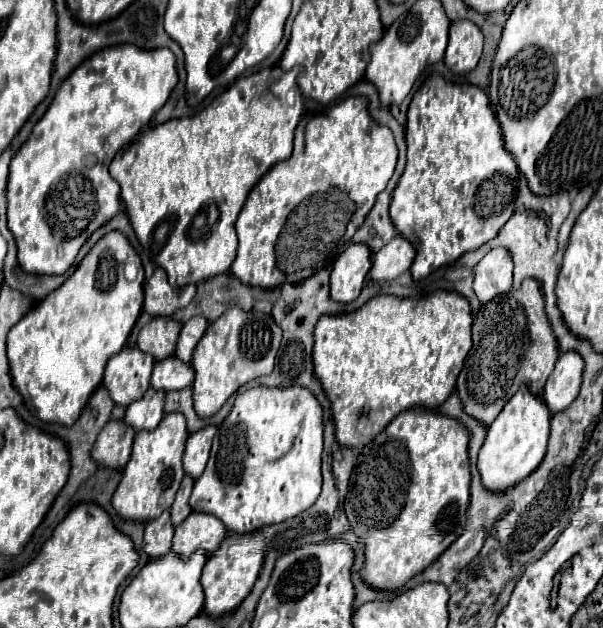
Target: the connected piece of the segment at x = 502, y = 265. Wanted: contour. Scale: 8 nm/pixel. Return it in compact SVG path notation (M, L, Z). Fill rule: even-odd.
M490 250L474 268L474 292L480 302L490 302L494 296L512 288L512 258L508 250Z

